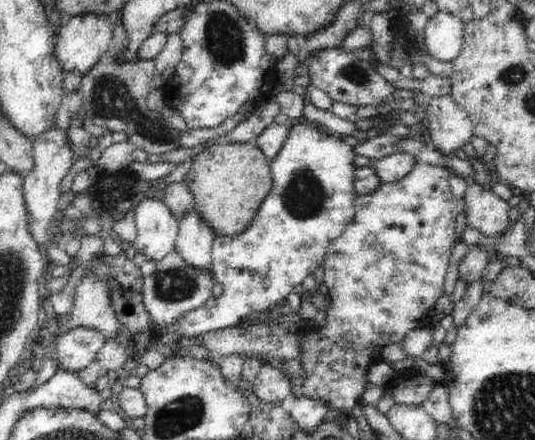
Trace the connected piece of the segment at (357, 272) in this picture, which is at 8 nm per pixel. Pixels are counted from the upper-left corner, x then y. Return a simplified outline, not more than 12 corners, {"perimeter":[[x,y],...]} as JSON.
{"perimeter":[[453,172],[357,195],[327,248],[331,307],[291,393],[362,401],[386,345],[434,323]]}

